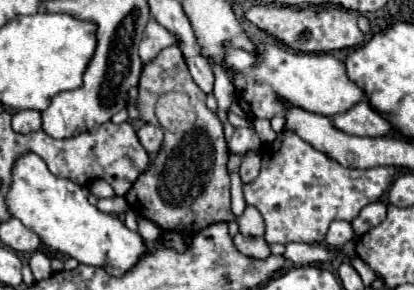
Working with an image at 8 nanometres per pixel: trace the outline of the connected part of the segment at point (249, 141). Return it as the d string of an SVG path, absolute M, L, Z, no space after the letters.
M236 128L236 132L234 132L228 148L230 148L230 154L244 156L250 150L258 150L260 144L262 142L260 142L258 134L252 128Z

